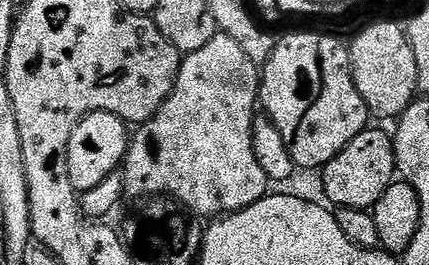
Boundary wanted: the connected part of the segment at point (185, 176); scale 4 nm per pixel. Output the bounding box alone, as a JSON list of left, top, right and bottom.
[121,32,269,220]

